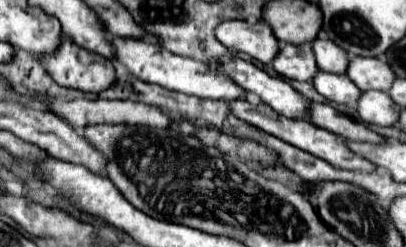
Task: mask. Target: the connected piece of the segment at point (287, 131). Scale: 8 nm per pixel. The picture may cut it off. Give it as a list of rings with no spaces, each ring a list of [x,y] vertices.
[[[233,100],[231,110],[233,110],[233,114],[235,114],[237,118],[241,118],[241,120],[245,120],[245,122],[249,122],[249,124],[261,128],[261,130],[265,130],[267,134],[273,134],[273,136],[277,136],[277,138],[281,138],[281,140],[285,140],[285,142],[289,142],[289,144],[293,144],[293,146],[297,146],[297,148],[301,148],[301,150],[305,150],[305,152],[317,156],[317,158],[323,158],[325,162],[329,162],[329,164],[333,164],[333,166],[337,166],[337,168],[363,170],[363,172],[375,172],[375,168],[377,168],[377,166],[373,166],[373,162],[369,162],[367,158],[363,158],[363,156],[359,156],[359,154],[355,154],[355,152],[351,152],[349,146],[343,142],[341,136],[337,136],[337,134],[333,134],[333,132],[329,132],[329,130],[323,130],[323,128],[319,128],[319,126],[307,122],[307,120],[289,120],[289,118],[285,118],[285,116],[273,112],[273,110],[271,110],[269,106],[265,106],[265,104],[253,106],[253,104],[249,104],[247,100]]]

